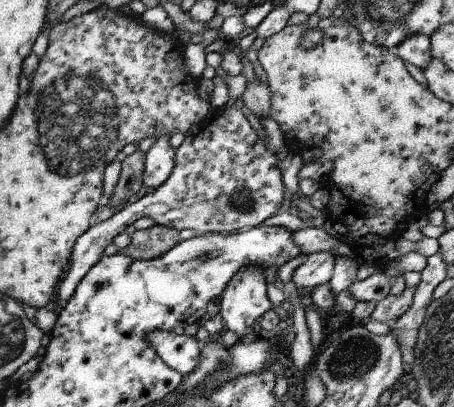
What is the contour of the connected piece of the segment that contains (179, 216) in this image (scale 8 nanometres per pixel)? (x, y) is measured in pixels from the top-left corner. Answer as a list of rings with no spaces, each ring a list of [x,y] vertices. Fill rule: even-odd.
[[[224,105],[220,108],[210,107],[209,111],[197,123],[192,123],[183,134],[182,143],[174,150],[174,166],[171,173],[159,187],[141,192],[108,219],[95,223],[91,221],[91,225],[75,240],[68,268],[56,287],[55,313],[58,313],[70,299],[79,280],[99,261],[103,249],[111,243],[111,239],[121,234],[127,225],[131,225],[139,217],[149,217],[157,225],[176,230],[189,228],[197,233],[220,234],[222,231],[235,231],[241,227],[259,225],[265,218],[275,215],[279,203],[290,197],[275,165],[278,157],[265,149],[255,130],[249,126],[247,119],[237,108]]]

